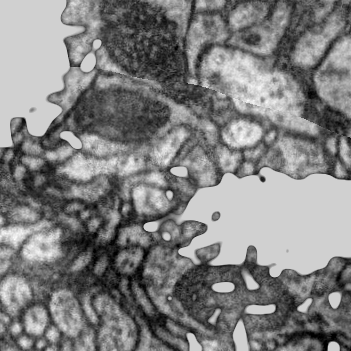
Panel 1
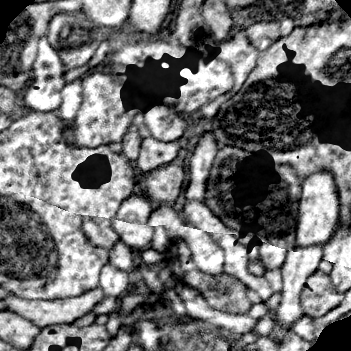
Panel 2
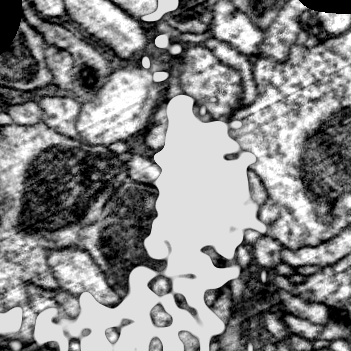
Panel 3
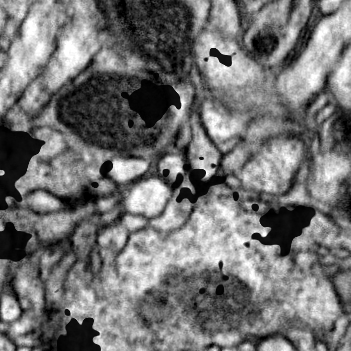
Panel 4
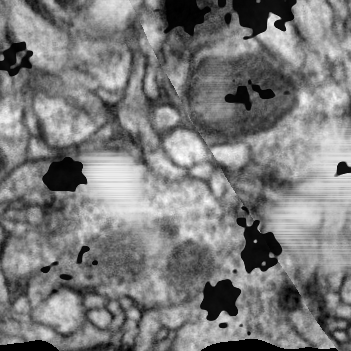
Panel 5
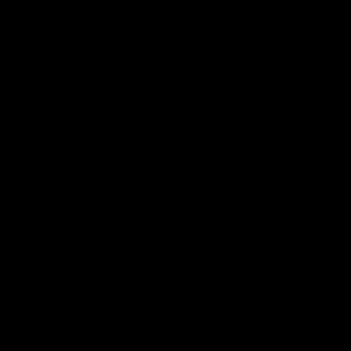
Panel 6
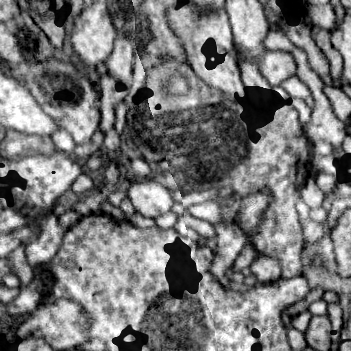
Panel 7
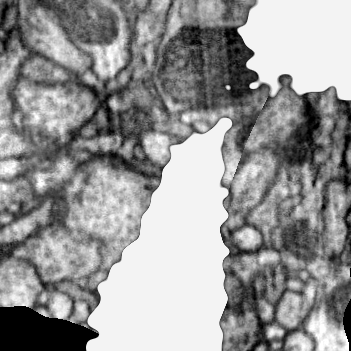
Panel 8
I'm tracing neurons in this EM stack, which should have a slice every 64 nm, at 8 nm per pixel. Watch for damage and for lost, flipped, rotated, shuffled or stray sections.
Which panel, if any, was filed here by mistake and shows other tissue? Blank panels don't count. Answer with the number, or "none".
none

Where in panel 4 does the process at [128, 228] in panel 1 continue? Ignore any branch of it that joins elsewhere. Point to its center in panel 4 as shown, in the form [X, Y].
[131, 223]

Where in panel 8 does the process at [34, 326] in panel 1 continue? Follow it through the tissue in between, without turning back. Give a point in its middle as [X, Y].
[289, 312]

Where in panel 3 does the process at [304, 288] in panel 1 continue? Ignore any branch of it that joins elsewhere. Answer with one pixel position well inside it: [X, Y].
[310, 136]

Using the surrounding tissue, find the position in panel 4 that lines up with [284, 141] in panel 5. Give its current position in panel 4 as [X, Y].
[72, 156]

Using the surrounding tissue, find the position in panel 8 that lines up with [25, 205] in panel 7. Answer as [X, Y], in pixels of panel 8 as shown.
[39, 133]

